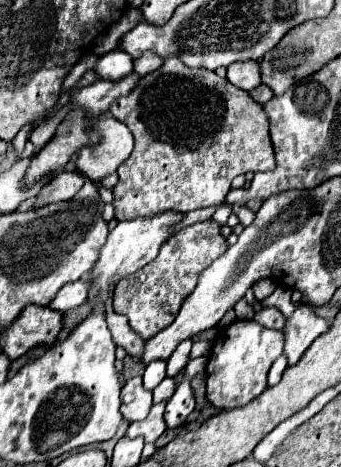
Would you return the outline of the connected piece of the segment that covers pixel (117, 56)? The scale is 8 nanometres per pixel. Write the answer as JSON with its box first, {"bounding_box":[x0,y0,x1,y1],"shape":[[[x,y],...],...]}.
{"bounding_box":[94,50,132,82],"shape":[[[112,50],[112,52],[104,54],[98,60],[94,70],[98,72],[98,76],[102,80],[118,82],[118,80],[130,76],[130,72],[132,72],[132,58],[124,50]]]}

